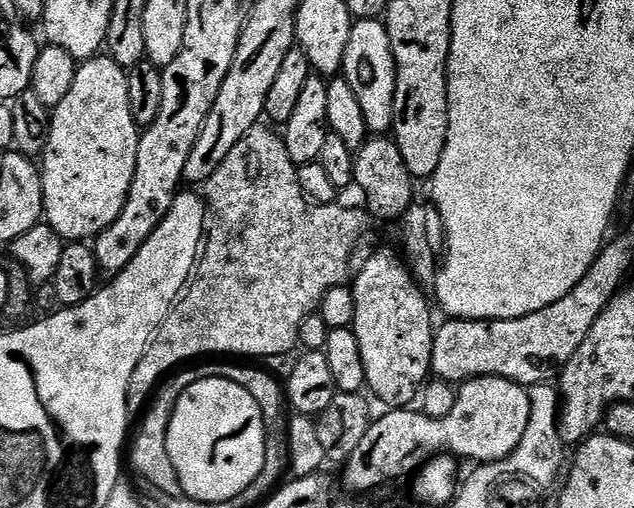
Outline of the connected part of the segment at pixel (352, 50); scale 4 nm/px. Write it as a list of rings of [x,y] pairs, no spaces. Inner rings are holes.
[[[360,17],[352,24],[348,43],[344,46],[342,78],[354,89],[354,97],[362,107],[364,126],[372,133],[388,133],[392,130],[392,102],[396,96],[396,62],[392,56],[392,46],[388,40],[387,26],[376,17]]]

